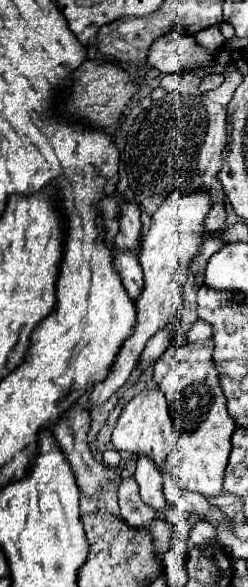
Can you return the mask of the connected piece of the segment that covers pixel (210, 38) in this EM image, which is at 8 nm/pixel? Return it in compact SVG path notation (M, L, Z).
M212 25L212 27L202 29L202 31L196 35L196 41L198 41L202 47L212 47L212 49L220 49L222 43L226 43L224 35L220 33L220 25Z

